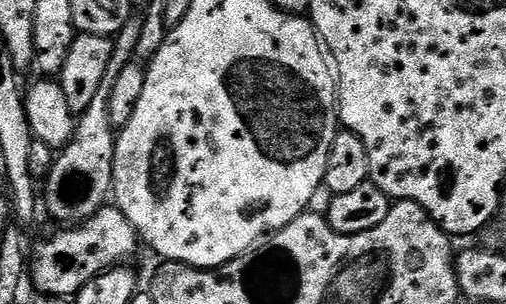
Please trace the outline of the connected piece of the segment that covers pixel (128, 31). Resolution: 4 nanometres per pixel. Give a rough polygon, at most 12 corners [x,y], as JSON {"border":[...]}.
{"border":[[142,20],[112,41],[110,63],[72,140],[42,181],[60,227],[105,208],[117,134],[108,103],[133,64]]}

